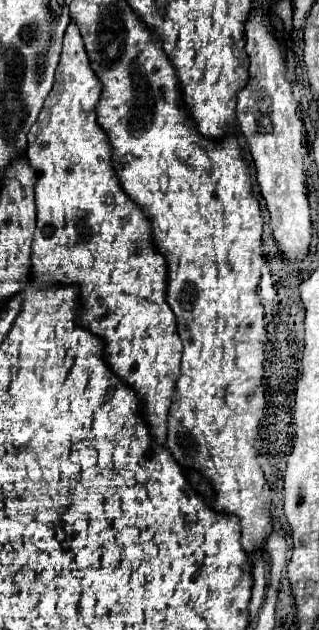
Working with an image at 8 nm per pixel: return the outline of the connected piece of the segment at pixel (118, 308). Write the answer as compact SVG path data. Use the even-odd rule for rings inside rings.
M74 19L70 21L60 63L54 75L54 87L44 101L44 107L28 133L26 157L36 173L36 203L38 225L32 243L32 275L36 285L58 283L78 285L84 307L82 321L86 329L102 337L106 343L106 359L112 371L130 385L142 399L142 413L158 443L166 441L166 415L172 403L174 385L180 377L182 341L176 327L176 317L166 303L168 263L154 247L152 223L122 189L112 165L112 145L108 133L96 119L96 103L102 95L102 83L92 71L86 47Z

